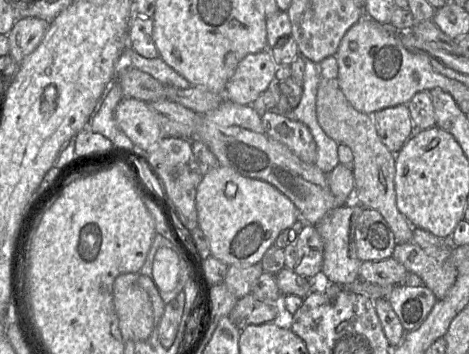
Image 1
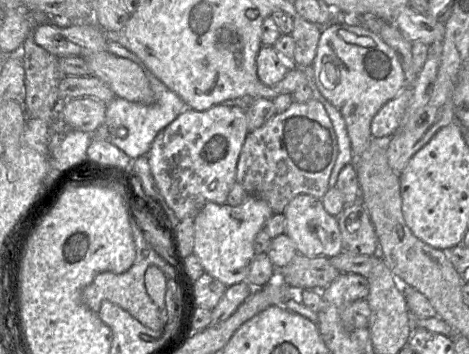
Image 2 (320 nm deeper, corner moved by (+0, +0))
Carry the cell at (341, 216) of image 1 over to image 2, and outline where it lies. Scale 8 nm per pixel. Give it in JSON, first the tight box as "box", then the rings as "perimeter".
{"box":[283,194,343,258],"perimeter":[[[299,194],[288,203],[283,214],[286,218],[285,234],[294,241],[299,254],[309,258],[331,258],[343,251],[338,219],[324,209],[321,199]]]}

